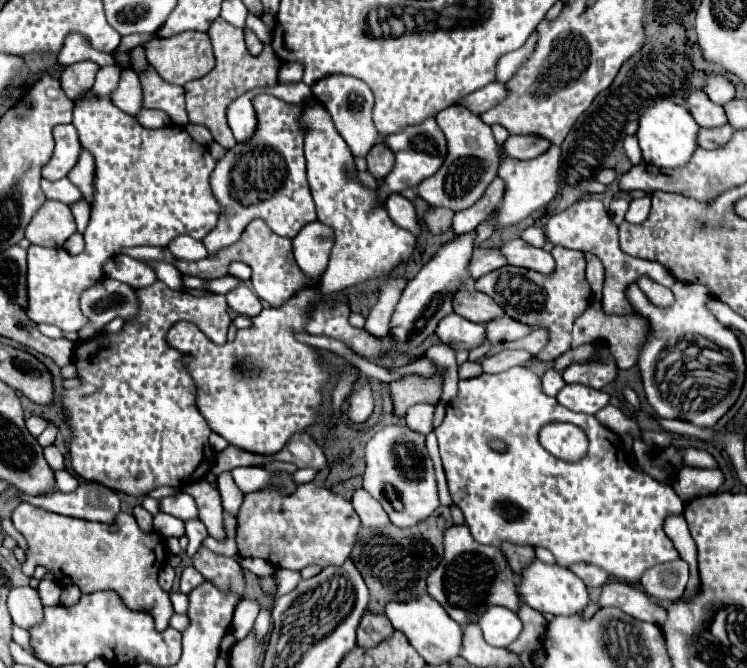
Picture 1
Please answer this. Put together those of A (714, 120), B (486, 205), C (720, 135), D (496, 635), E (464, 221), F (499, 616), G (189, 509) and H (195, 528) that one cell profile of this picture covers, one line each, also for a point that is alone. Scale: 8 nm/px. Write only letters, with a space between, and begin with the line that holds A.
A
B E
C
D F
G
H

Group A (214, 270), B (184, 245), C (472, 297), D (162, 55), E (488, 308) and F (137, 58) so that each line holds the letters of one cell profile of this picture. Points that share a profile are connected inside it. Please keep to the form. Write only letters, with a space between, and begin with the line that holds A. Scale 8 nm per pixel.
A
B
C E
D
F

